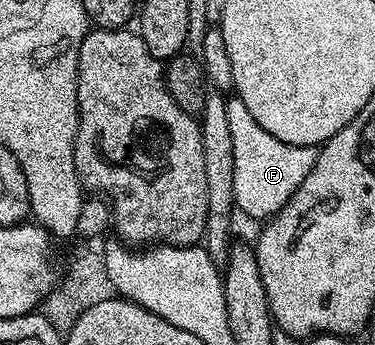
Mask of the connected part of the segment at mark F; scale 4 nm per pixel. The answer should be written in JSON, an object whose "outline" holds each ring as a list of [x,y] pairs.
{"outline":[[[239,99],[229,100],[227,106],[227,122],[234,145],[235,208],[248,217],[271,219],[292,198],[294,191],[302,187],[306,175],[310,175],[316,165],[317,150],[310,145],[291,145],[282,143],[282,139],[274,139]]]}

